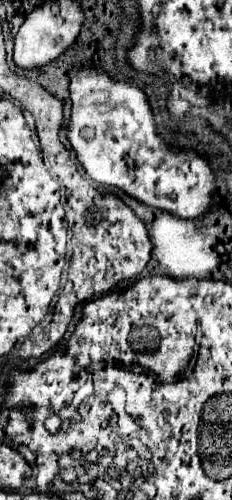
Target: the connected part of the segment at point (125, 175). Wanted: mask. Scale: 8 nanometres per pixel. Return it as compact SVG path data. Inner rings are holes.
M87 68L77 72L73 70L69 76L71 76L69 92L71 92L73 110L71 110L71 122L67 124L65 132L89 178L101 184L117 186L119 190L123 190L125 194L137 198L147 206L167 210L179 218L199 220L205 214L205 210L211 206L211 194L215 190L213 174L207 160L201 154L175 152L165 146L165 142L159 138L147 98L137 86L125 82L113 82L109 76Z

